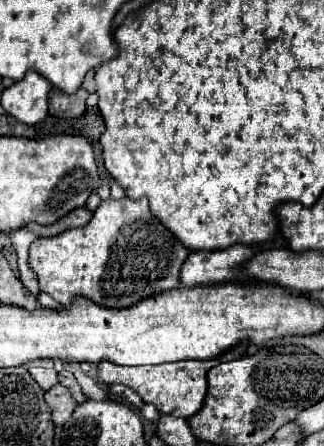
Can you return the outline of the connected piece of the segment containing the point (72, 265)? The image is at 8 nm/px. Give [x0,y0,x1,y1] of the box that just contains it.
[29,200,190,308]

